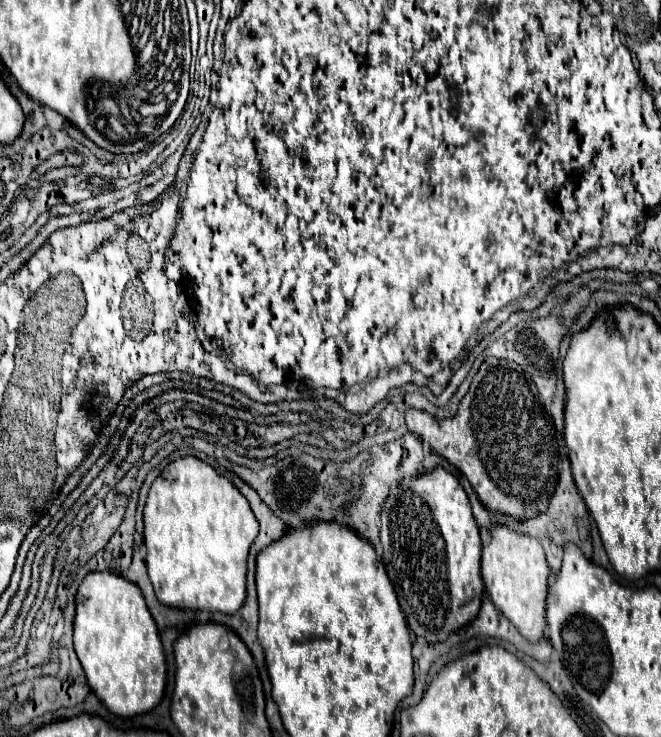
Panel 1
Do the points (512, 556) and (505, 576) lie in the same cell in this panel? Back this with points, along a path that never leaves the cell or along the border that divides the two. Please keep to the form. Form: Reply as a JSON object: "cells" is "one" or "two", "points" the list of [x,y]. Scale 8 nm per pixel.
{"cells":"one","points":[[508,566]]}

